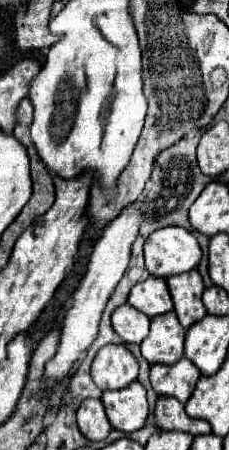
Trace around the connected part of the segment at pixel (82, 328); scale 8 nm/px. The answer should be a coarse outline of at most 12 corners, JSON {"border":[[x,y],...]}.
{"border":[[148,198],[100,234],[64,314],[48,382],[70,376],[130,262]]}

